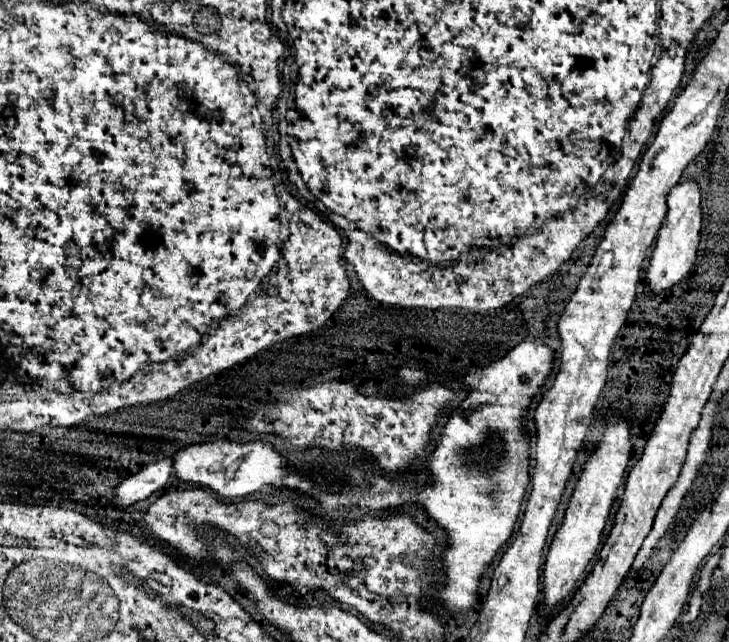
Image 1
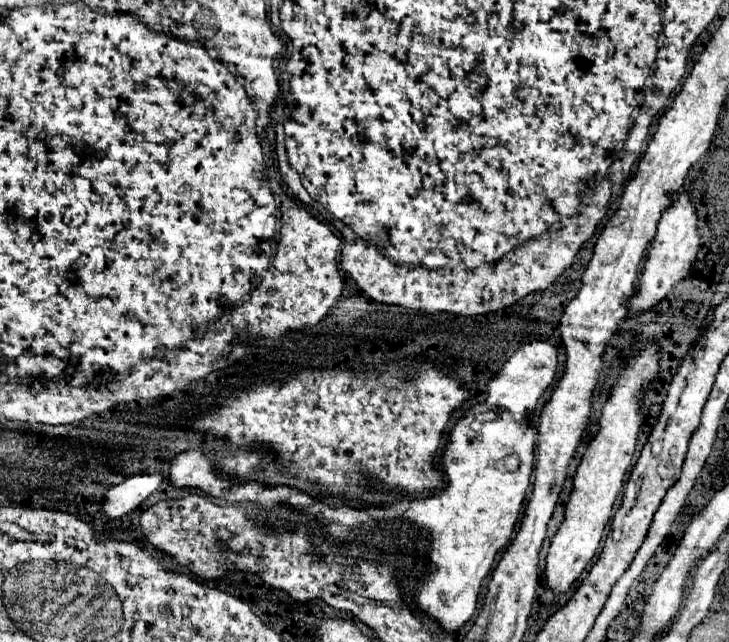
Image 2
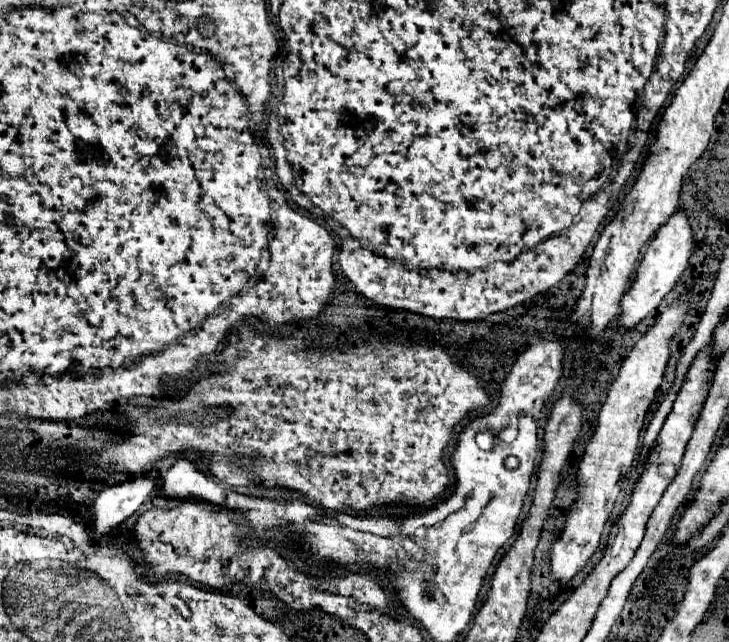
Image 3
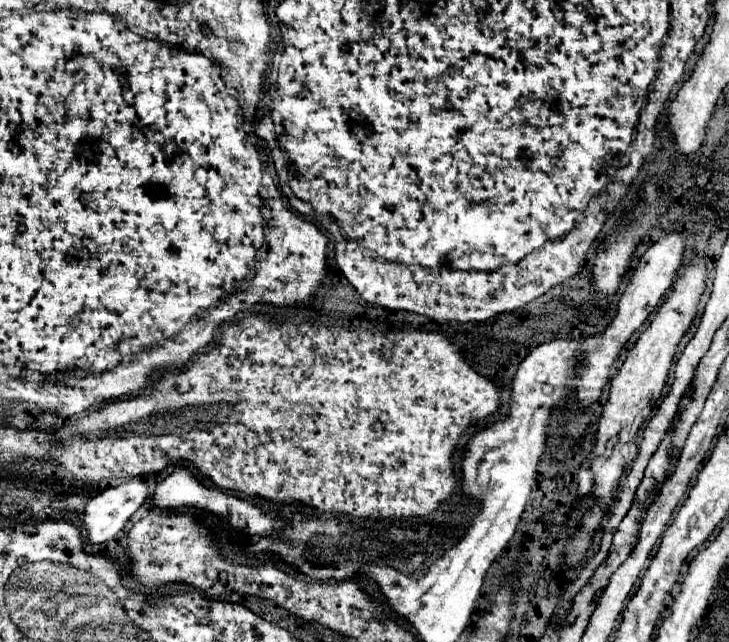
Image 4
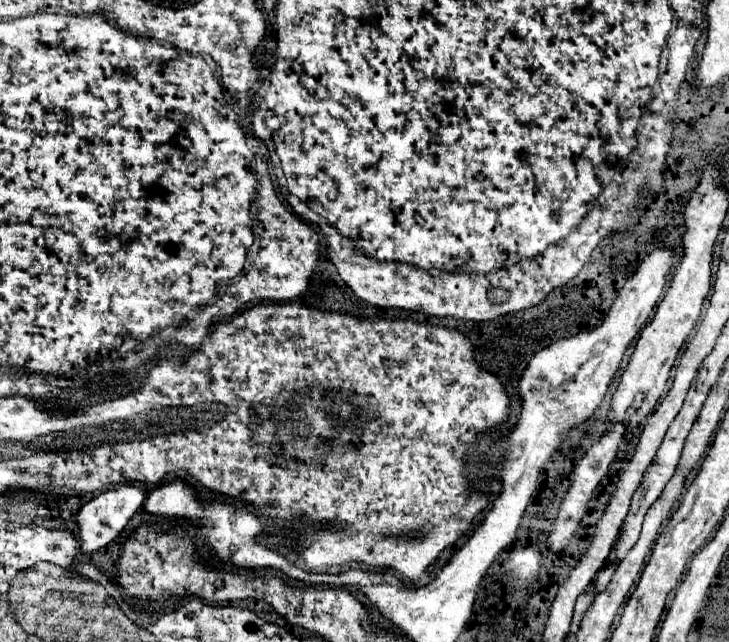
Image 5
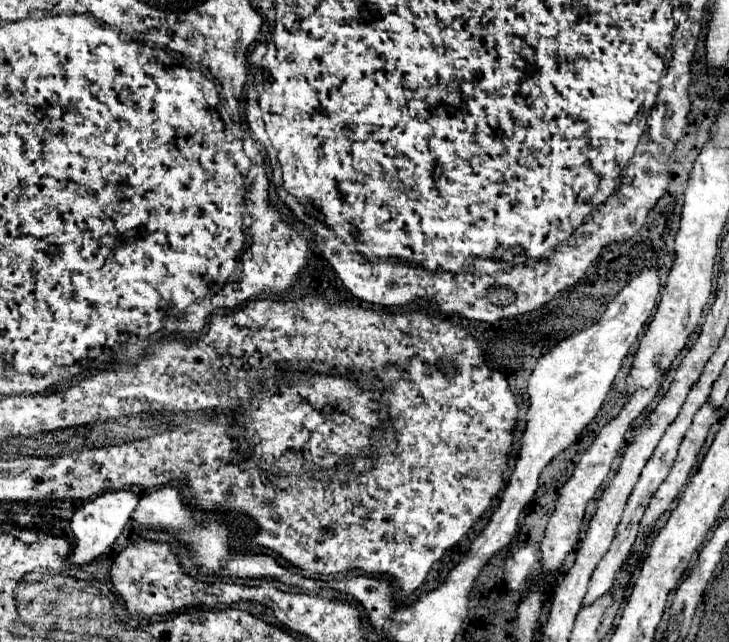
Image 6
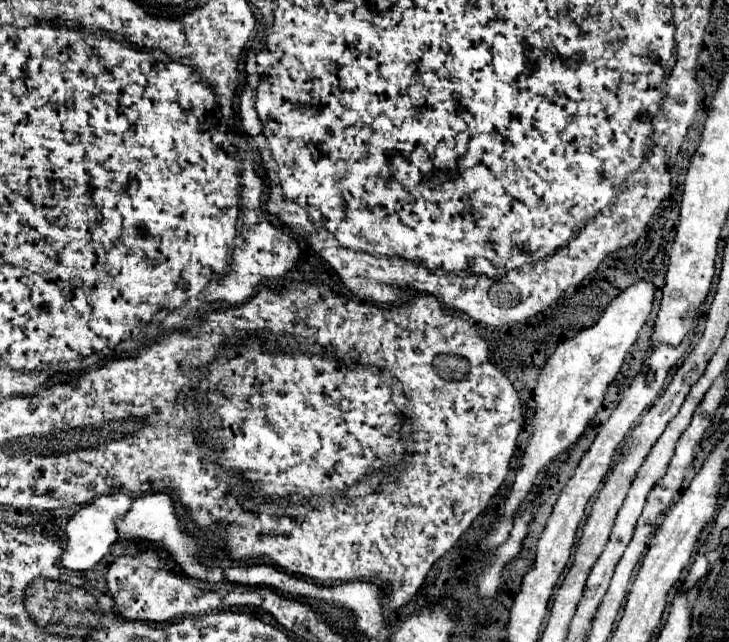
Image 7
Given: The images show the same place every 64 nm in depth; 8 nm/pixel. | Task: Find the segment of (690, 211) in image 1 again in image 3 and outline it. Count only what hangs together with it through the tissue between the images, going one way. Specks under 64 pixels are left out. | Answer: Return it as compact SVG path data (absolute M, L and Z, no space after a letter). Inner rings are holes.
M678 208L666 220L666 224L660 226L658 234L650 242L642 262L636 268L634 284L620 302L620 306L622 306L622 316L618 320L620 328L634 328L642 318L646 318L650 312L654 312L658 308L658 304L664 300L664 296L674 288L674 284L686 272L690 256L694 254L694 248L696 248L696 242L694 242L694 234L692 234L692 228L688 222L688 214L684 208Z

